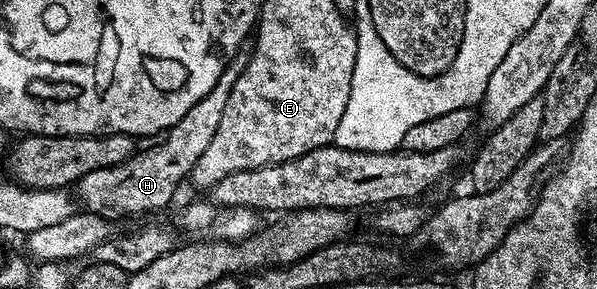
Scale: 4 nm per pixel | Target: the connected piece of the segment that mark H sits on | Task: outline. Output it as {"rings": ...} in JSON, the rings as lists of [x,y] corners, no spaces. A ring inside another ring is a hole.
{"rings":[[[239,52],[226,65],[220,80],[204,96],[204,100],[196,100],[188,113],[176,120],[170,130],[165,131],[164,139],[159,146],[150,146],[147,150],[139,149],[133,158],[121,162],[112,168],[102,168],[96,172],[88,172],[76,183],[76,198],[82,202],[87,211],[98,214],[101,218],[117,220],[117,218],[138,218],[141,214],[150,214],[153,210],[162,210],[174,198],[178,185],[189,179],[194,172],[196,160],[204,156],[208,144],[212,144],[212,136],[216,136],[216,128],[220,128],[220,120],[224,117],[224,107],[228,104],[228,96],[232,86],[250,63],[250,54]]]}

